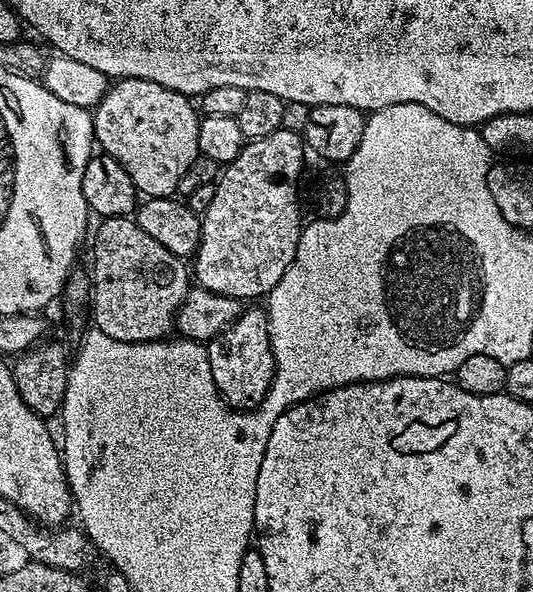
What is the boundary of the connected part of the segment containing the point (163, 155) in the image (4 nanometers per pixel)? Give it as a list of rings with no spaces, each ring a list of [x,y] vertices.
[[[118,78],[107,87],[104,98],[92,109],[94,139],[105,155],[116,158],[143,197],[173,197],[184,170],[200,155],[199,113],[176,90],[140,78]]]

